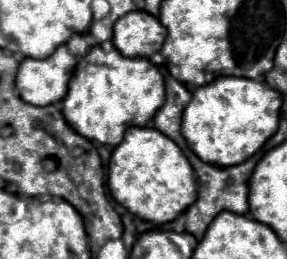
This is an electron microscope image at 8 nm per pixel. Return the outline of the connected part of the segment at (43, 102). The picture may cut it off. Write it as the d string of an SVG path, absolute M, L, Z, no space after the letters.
M59 46L49 58L25 58L17 72L17 92L33 106L49 106L61 102L69 88L69 78L77 58L69 54L67 46Z

